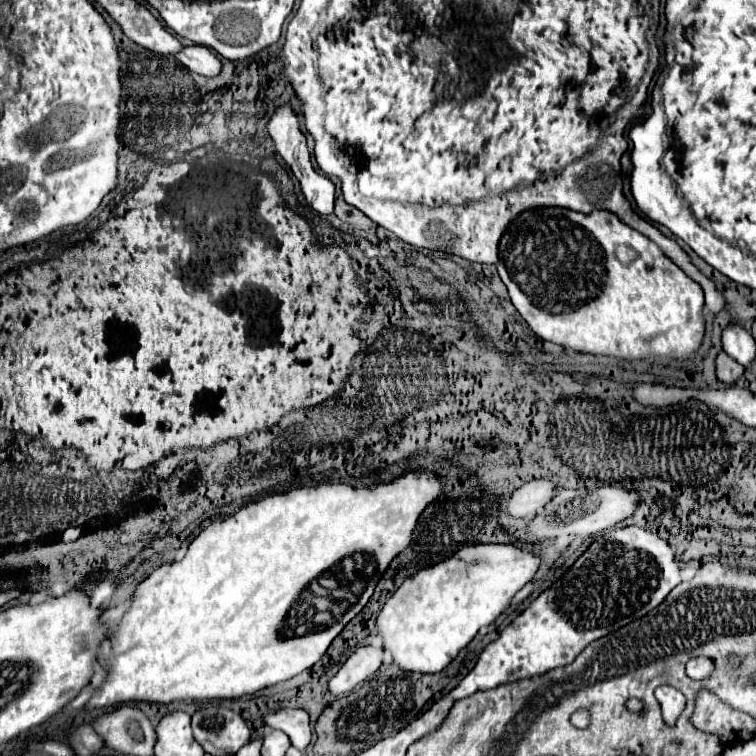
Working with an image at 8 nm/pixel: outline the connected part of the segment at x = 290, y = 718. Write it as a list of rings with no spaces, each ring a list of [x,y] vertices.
[[[276,710],[270,712],[266,716],[262,716],[264,724],[274,728],[274,730],[282,730],[284,734],[288,734],[292,746],[296,746],[298,750],[306,750],[306,746],[312,740],[312,730],[308,724],[308,714],[304,710]]]

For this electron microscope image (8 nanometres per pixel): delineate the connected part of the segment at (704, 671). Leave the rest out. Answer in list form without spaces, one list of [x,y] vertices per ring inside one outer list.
[[[706,656],[692,658],[686,664],[686,674],[692,680],[706,680],[706,678],[712,676],[712,672],[714,672],[714,660],[706,658]]]

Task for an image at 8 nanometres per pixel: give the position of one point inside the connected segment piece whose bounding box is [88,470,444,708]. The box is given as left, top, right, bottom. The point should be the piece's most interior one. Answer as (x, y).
(244, 609)

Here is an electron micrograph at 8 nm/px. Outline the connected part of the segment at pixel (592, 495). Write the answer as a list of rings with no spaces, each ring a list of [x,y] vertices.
[[[594,488],[594,490],[560,490],[560,494],[554,496],[554,500],[546,506],[542,516],[536,516],[530,522],[530,532],[542,540],[542,538],[556,538],[562,534],[574,534],[574,536],[592,536],[602,530],[616,528],[626,518],[630,518],[640,504],[640,494],[626,488]]]

